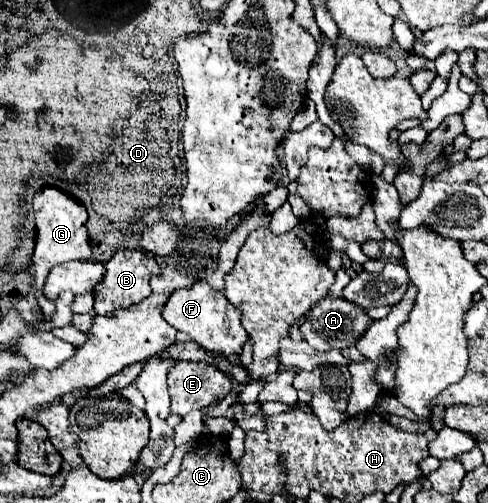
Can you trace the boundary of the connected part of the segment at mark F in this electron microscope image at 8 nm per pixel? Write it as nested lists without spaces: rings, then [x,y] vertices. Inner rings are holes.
[[[206,281],[194,283],[190,289],[178,289],[172,293],[164,307],[164,319],[178,331],[186,333],[192,341],[202,345],[210,353],[218,353],[222,357],[240,355],[244,343],[250,341],[246,329],[240,323],[242,311],[228,303],[222,291],[212,289]]]

